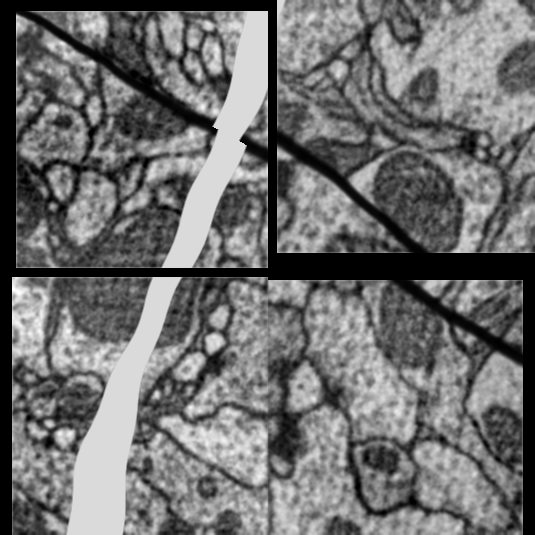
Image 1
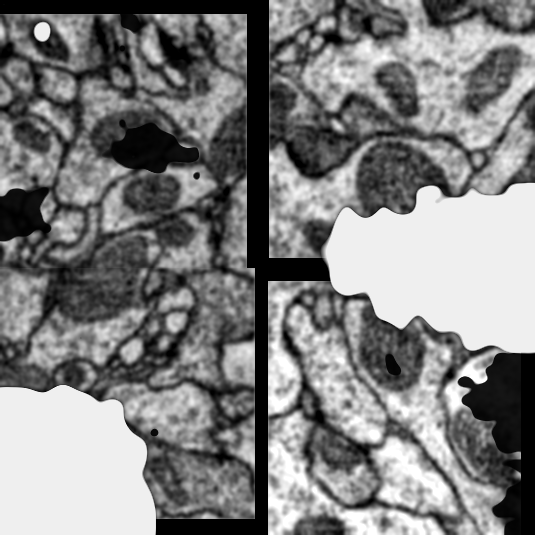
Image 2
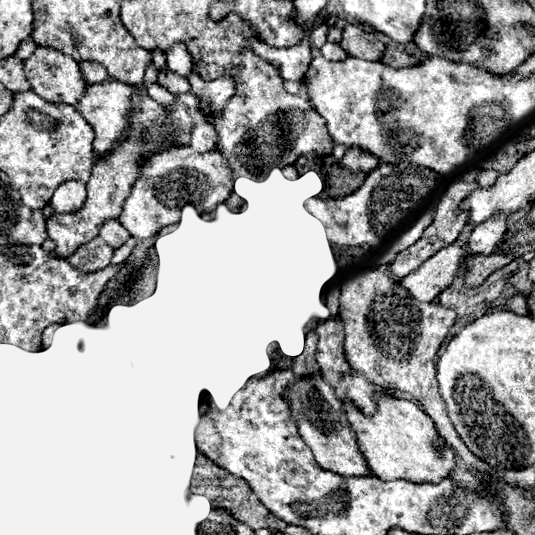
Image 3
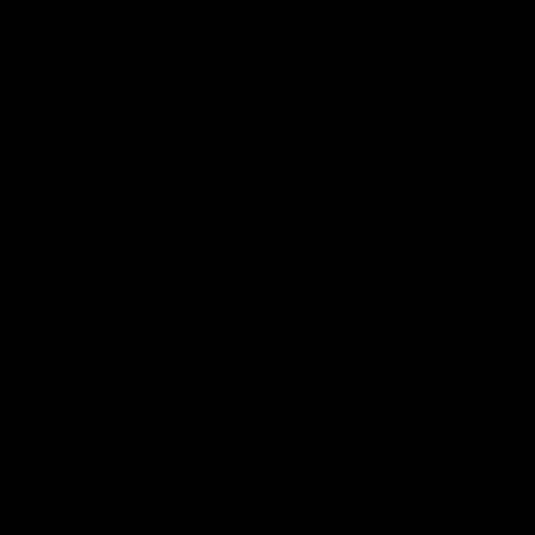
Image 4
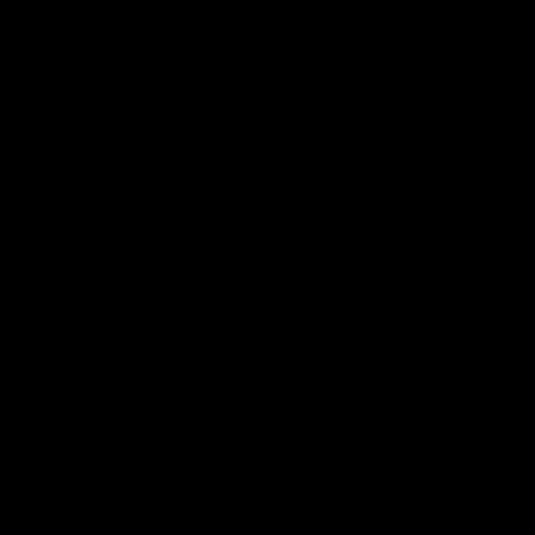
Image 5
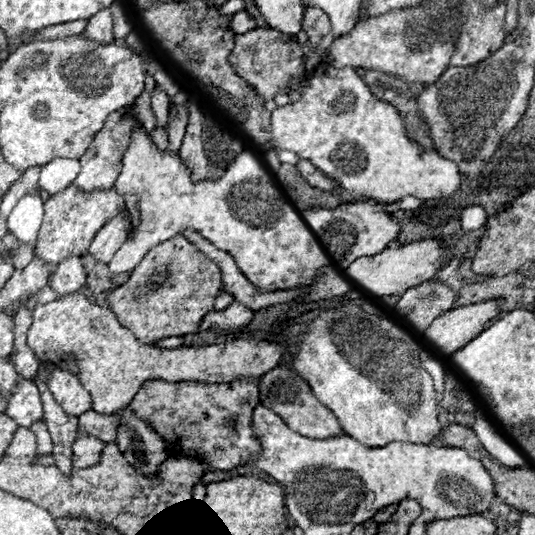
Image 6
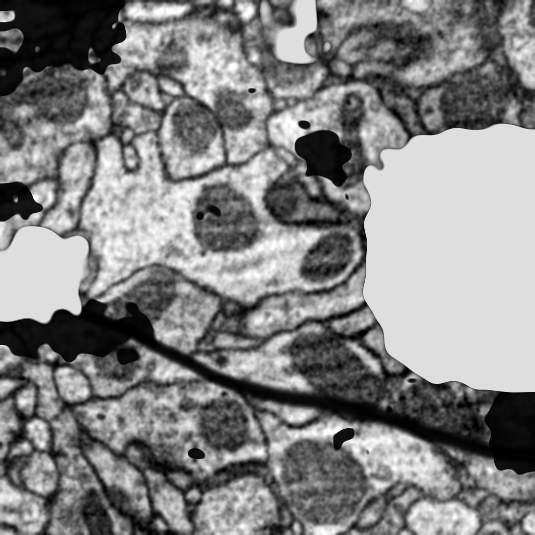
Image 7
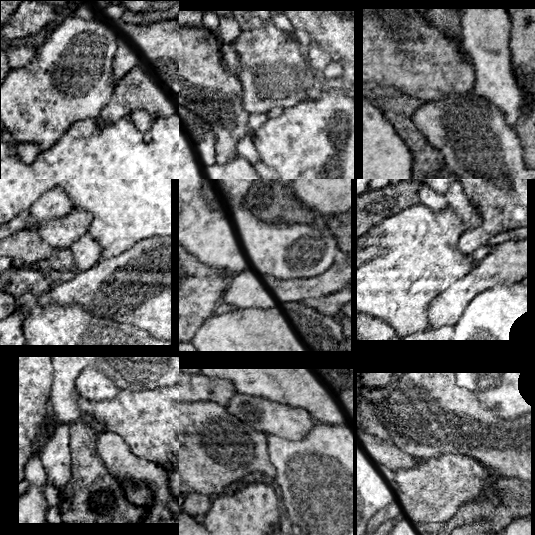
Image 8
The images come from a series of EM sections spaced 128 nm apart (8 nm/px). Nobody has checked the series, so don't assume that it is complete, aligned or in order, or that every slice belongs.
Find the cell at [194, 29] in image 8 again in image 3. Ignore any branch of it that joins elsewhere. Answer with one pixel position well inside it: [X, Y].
[264, 128]

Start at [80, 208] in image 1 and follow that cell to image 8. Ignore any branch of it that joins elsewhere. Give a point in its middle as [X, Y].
[87, 252]

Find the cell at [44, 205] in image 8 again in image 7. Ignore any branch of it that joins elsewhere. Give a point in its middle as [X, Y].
[76, 169]

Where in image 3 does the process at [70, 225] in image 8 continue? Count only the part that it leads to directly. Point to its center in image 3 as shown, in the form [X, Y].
[79, 210]

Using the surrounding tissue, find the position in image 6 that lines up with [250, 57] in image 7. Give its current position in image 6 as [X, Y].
[231, 68]

